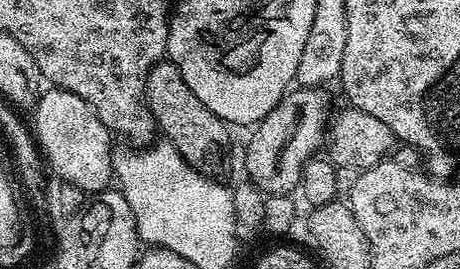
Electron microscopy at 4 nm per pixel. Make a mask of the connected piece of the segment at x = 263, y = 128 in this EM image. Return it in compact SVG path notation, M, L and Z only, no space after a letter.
M299 87L288 90L287 94L260 123L254 124L251 140L247 143L247 175L267 195L285 195L294 192L303 176L303 166L309 160L316 158L315 151L324 146L327 129L333 118L331 103L327 100L323 87Z

